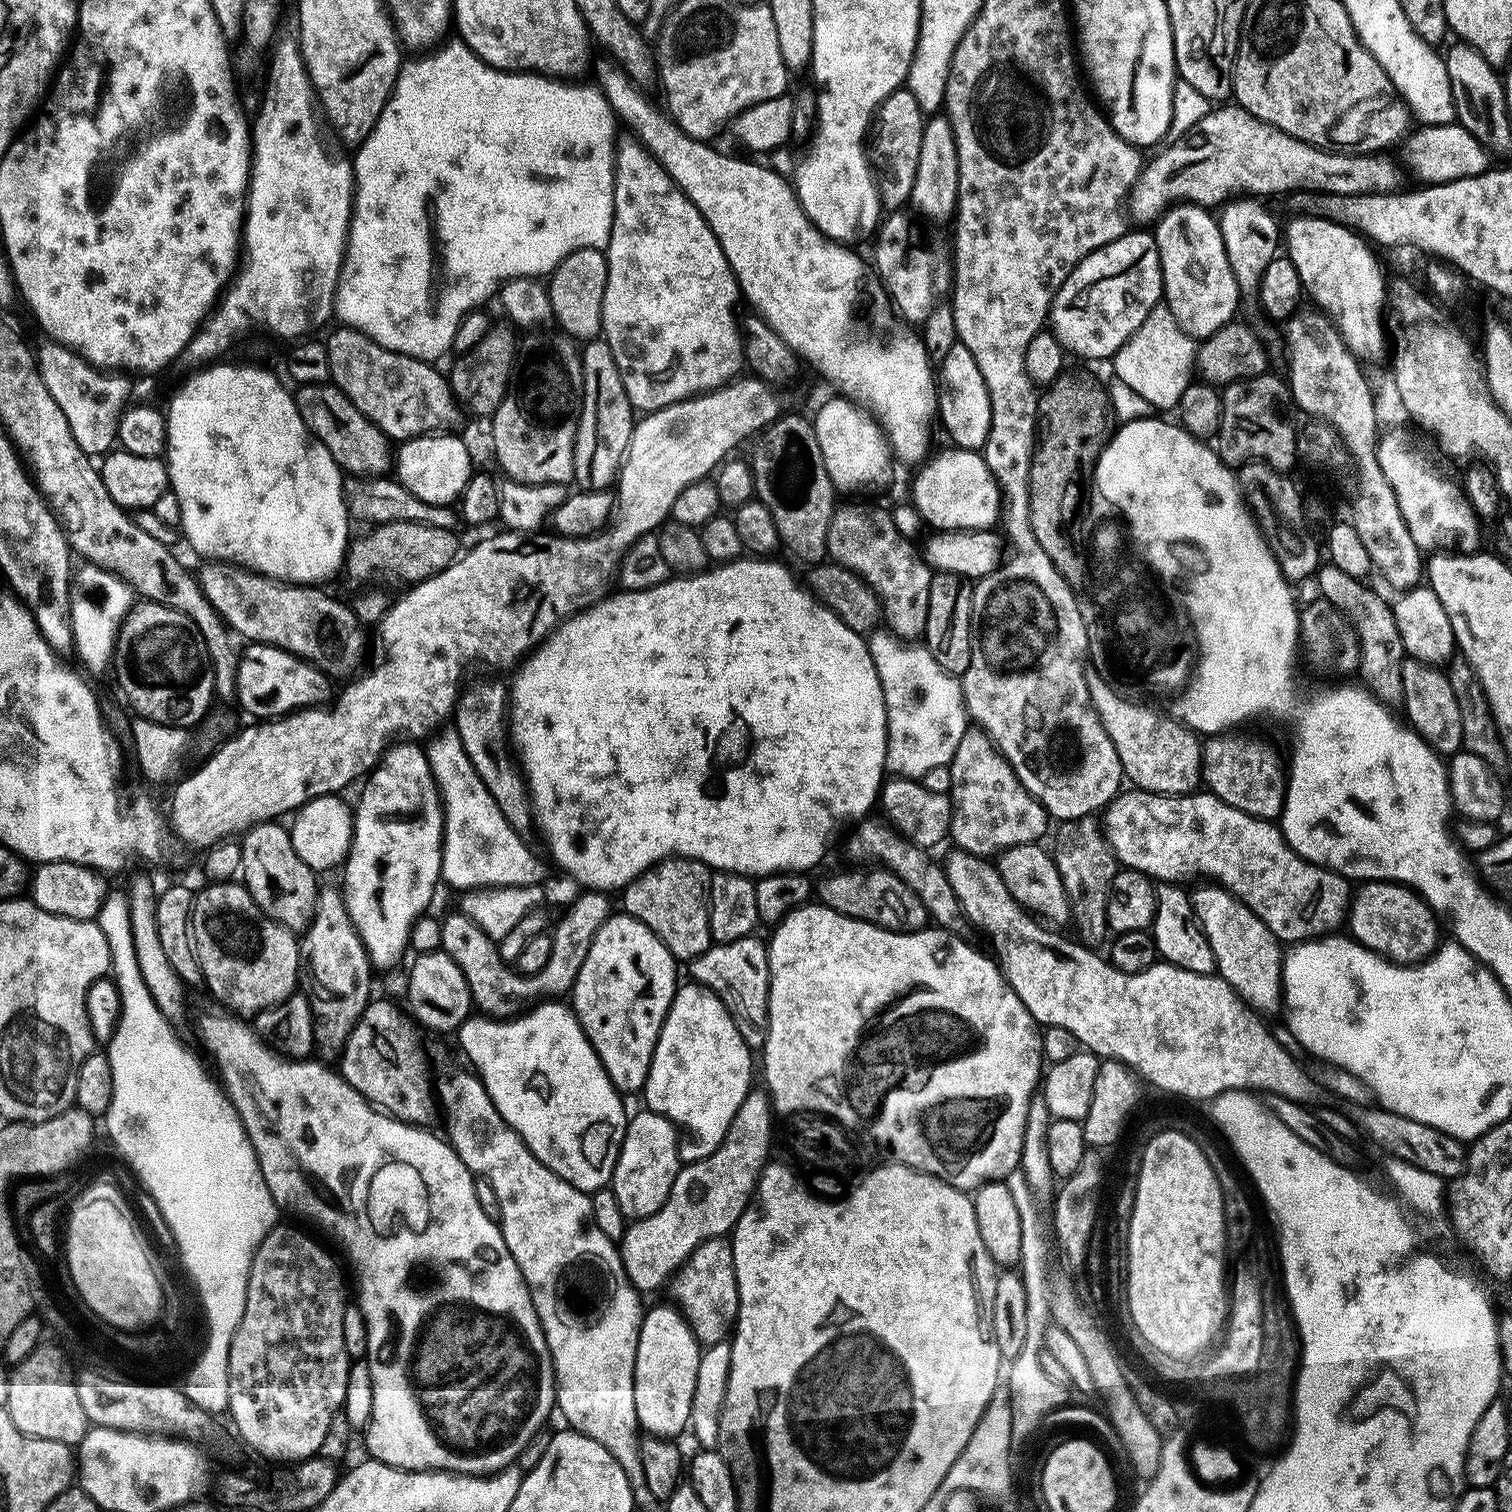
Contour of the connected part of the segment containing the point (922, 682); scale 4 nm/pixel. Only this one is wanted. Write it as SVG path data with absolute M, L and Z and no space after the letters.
M884 630L873 631L866 643L878 670L888 719L885 769L896 778L922 778L934 766L951 765L958 742L970 727L961 681L938 666L927 647L909 646Z

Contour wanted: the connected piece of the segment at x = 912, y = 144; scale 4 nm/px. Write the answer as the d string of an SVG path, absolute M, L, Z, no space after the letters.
M907 90L891 92L874 113L866 140L866 155L874 169L876 192L885 213L901 211L903 204L907 205L912 199L925 123L925 113L920 111L918 102L914 102L914 94Z

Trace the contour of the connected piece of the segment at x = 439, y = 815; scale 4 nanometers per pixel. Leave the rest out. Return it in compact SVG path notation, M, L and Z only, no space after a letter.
M408 742L412 744L396 744L383 753L382 759L371 769L372 777L364 784L364 789L360 792L360 801L354 804L355 828L352 834L352 844L348 851L344 870L344 888L342 895L344 904L348 907L348 917L353 927L356 928L357 935L360 936L361 943L364 944L365 951L368 952L368 958L372 962L373 969L392 970L397 967L396 964L407 953L410 948L412 938L412 927L419 916L425 915L429 911L428 903L432 900L432 895L436 892L436 883L439 885L442 880L442 849L444 847L444 810L440 803L440 793L436 791L436 780L432 777L432 771L428 764L428 758L423 747L419 743Z

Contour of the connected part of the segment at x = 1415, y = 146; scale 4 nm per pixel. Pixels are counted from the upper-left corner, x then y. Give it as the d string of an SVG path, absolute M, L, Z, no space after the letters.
M1459 122L1420 126L1417 129L1403 144L1405 143L1404 156L1408 159L1408 168L1420 179L1421 185L1448 184L1451 180L1480 176L1489 171L1489 153L1485 152L1483 146Z

